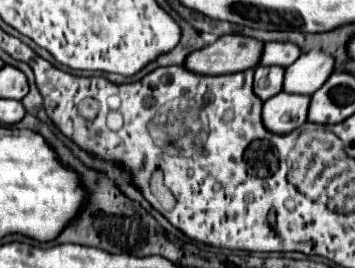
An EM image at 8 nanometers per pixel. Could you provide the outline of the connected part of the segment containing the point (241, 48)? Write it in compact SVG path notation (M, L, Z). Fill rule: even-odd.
M238 33L222 35L214 43L192 51L184 59L184 67L198 75L226 75L256 67L260 59L262 41Z

